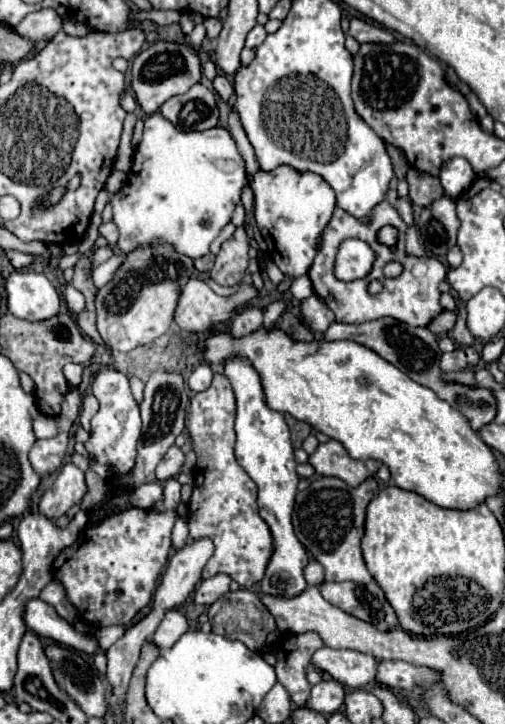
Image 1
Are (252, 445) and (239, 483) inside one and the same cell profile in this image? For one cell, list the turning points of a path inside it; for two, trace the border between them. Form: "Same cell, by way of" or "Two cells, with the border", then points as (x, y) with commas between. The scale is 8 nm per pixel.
Two cells, with the border (234, 425), (236, 432), (234, 453), (237, 462), (239, 462), (245, 469), (245, 472), (247, 472), (248, 477), (251, 477), (256, 484), (258, 504)

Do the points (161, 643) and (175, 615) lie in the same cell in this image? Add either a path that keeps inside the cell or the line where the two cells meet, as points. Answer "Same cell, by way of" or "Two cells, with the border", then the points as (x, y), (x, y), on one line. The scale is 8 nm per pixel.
Same cell, by way of (175, 630)

